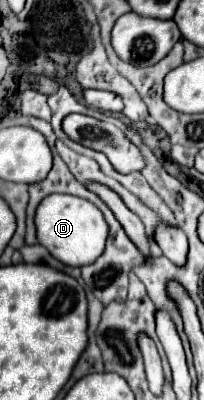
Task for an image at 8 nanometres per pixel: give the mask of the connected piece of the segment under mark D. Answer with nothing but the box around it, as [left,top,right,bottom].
[36,194,108,266]

